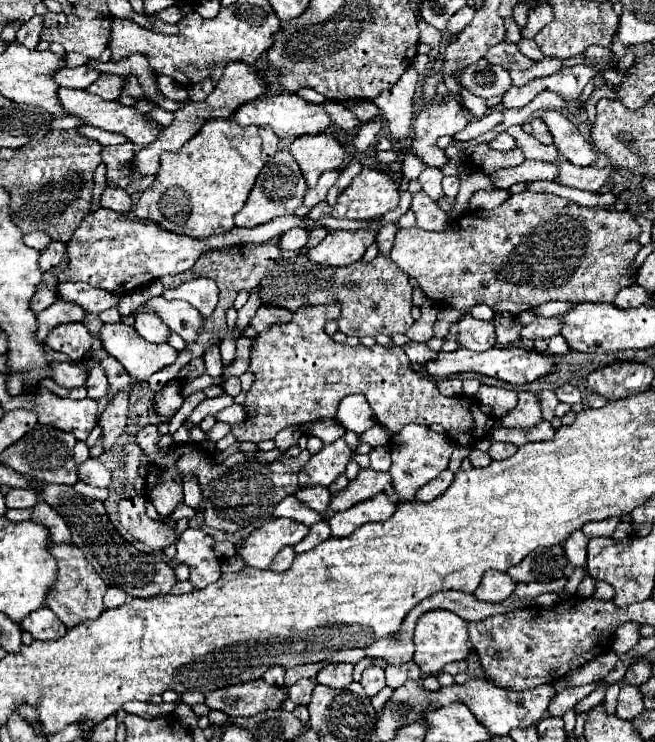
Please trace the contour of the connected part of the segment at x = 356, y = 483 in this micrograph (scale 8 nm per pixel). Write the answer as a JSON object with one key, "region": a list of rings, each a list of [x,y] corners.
{"region":[[[360,470],[358,478],[352,480],[344,490],[332,496],[328,510],[322,514],[322,520],[330,520],[332,514],[344,512],[354,504],[374,498],[376,494],[386,494],[388,498],[396,500],[396,492],[392,488],[392,480],[388,472],[374,472],[374,470]]]}

